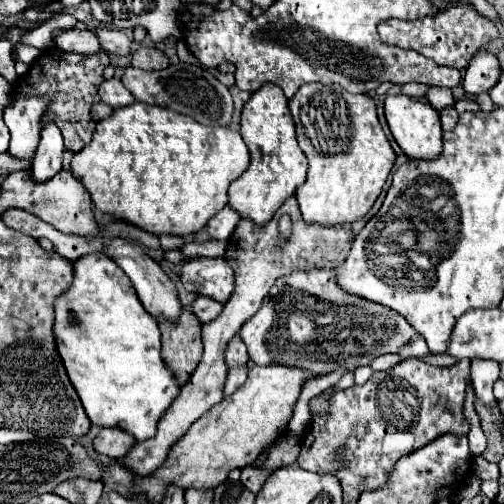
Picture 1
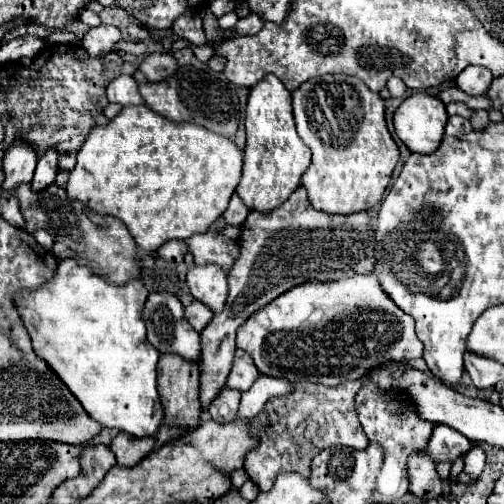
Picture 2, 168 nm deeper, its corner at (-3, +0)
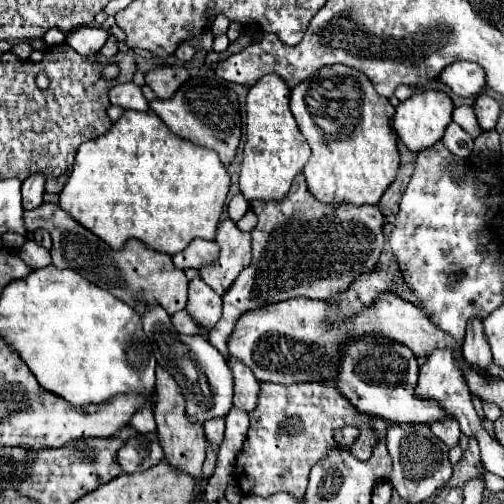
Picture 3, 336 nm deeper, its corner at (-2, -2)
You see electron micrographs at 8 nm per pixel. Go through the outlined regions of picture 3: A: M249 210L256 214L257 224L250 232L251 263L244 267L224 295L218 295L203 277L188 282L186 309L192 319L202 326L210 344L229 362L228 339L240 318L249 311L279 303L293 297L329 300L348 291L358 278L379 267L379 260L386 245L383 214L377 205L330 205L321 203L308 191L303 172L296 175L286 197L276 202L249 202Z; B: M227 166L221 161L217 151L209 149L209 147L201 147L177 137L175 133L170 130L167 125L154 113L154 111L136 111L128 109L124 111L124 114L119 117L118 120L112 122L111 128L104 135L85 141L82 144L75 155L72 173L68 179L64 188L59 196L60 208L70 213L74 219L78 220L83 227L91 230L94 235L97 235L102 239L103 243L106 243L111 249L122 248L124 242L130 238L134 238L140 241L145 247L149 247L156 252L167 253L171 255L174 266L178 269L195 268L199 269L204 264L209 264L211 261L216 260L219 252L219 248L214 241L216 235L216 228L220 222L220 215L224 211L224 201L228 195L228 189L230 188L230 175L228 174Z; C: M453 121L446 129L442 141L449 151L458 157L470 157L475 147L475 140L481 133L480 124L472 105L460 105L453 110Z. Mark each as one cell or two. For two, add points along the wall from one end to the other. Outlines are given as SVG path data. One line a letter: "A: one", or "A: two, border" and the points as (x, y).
A: two, border (222, 296), (221, 317), (211, 328), (204, 331)
B: two, border (213, 240), (196, 237), (182, 250), (171, 255)
C: two, border (453, 119), (464, 129), (475, 139)

